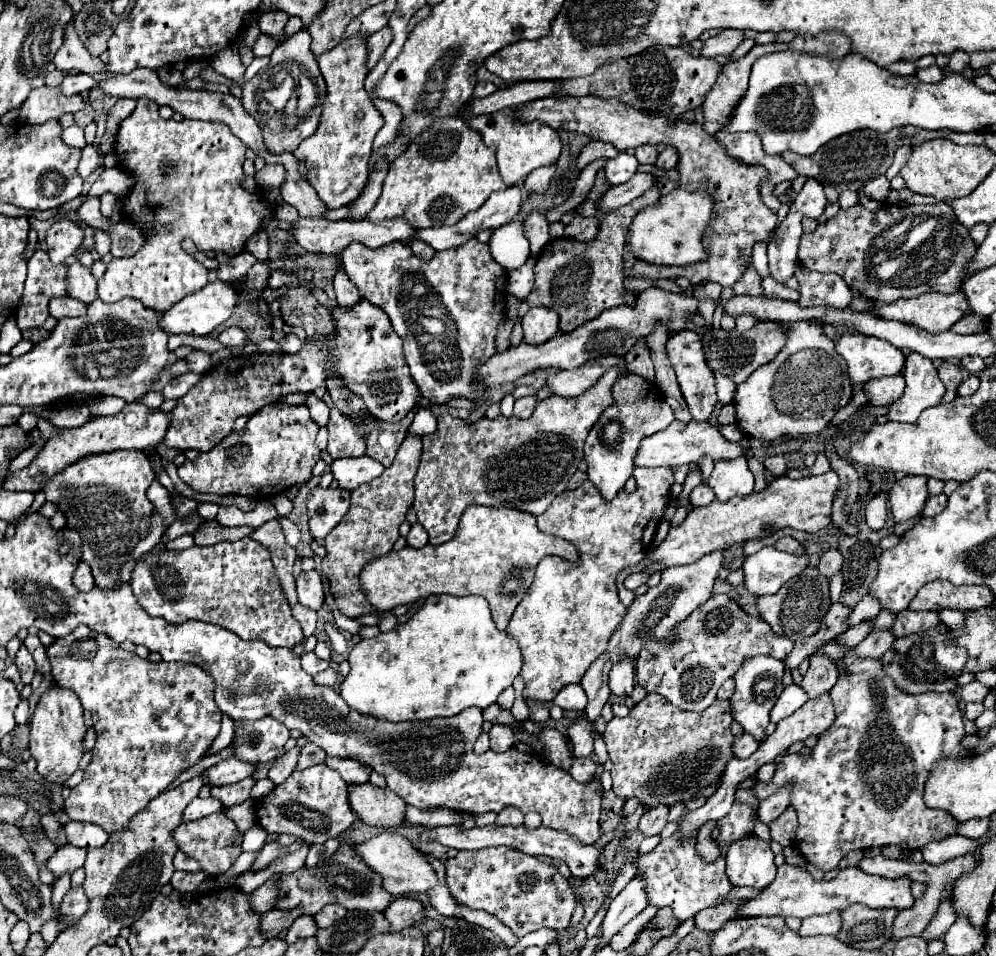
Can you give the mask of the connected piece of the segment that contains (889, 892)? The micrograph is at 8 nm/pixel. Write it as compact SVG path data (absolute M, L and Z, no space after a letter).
M783 864L777 868L775 880L761 890L759 896L747 900L737 908L735 918L753 918L753 916L797 916L807 918L813 914L827 914L831 910L843 910L851 904L865 904L869 908L909 908L913 906L913 896L909 892L909 878L883 878L861 872L861 868L843 868L831 880L815 880L807 870L791 864Z

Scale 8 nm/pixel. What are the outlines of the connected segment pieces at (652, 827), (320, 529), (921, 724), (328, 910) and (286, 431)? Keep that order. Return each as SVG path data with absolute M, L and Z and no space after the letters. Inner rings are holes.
M665 806L647 808L645 814L641 816L641 822L639 822L639 830L643 832L643 836L659 834L667 824L667 814L669 814L669 808L665 808Z
M315 486L307 494L309 532L315 540L323 540L343 520L349 510L349 496L349 490L321 486Z
M837 640L825 644L819 652L825 654L825 658L829 658L839 670L839 680L829 692L837 714L835 724L829 732L819 736L819 742L809 756L785 754L771 782L757 782L753 786L757 802L761 804L775 792L775 780L789 780L795 784L791 794L791 806L799 818L795 844L811 864L823 868L825 872L837 868L839 860L857 848L865 850L897 844L903 850L919 850L933 840L943 840L957 834L959 822L953 816L943 810L927 808L923 802L923 786L933 770L933 764L941 758L969 758L973 754L971 748L961 746L965 728L963 712L955 694L925 692L921 696L909 696L901 692L889 676L885 676L885 670L881 670L881 660L861 658L857 656L855 646L845 650L845 646Z
M328 904L318 913L316 913L313 918L317 922L319 928L327 928L331 926L335 920L341 920L347 913L347 910L337 904Z
M271 404L255 412L243 430L231 432L213 450L201 452L195 460L185 460L177 474L193 492L211 494L243 494L249 498L281 494L293 484L311 478L321 450L315 446L317 422L305 404Z

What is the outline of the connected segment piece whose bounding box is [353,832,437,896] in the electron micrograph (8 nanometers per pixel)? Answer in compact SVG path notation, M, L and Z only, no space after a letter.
M393 832L379 834L367 842L353 844L353 850L355 850L355 854L359 854L363 858L363 862L373 872L381 874L383 888L393 896L409 894L409 892L427 892L437 884L437 874L433 872L427 858L419 850L415 850L409 840L405 840L399 834L393 834Z

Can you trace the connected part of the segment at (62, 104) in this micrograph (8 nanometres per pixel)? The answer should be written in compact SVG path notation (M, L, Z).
M37 88L29 94L29 100L19 108L19 118L29 124L45 124L47 120L59 120L65 112L81 112L91 106L89 98L65 96L59 88Z

